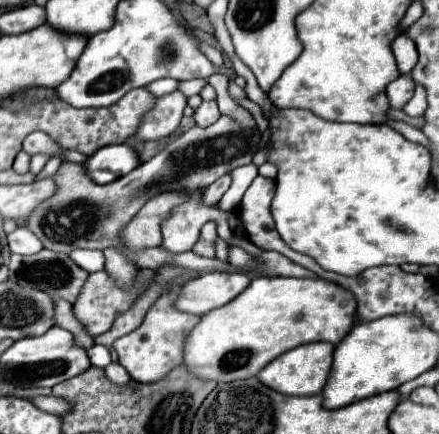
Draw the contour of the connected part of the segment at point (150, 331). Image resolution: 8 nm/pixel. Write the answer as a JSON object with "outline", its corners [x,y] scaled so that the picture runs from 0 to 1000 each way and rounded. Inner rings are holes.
{"outline":[[[394,661],[390,675],[380,675],[367,689],[358,689],[339,707],[326,744],[312,758],[289,767],[289,772],[280,772],[276,781],[267,781],[257,790],[257,804],[262,804],[267,823],[271,823],[271,841],[280,841],[289,850],[289,859],[308,878],[317,878],[317,882],[362,878],[390,850],[412,841],[412,827],[417,827],[417,809],[412,809],[417,804],[417,781],[449,749],[453,730],[449,726],[431,726],[431,721],[412,721],[412,717],[403,717],[394,707],[403,671],[408,671],[408,661]]]}

